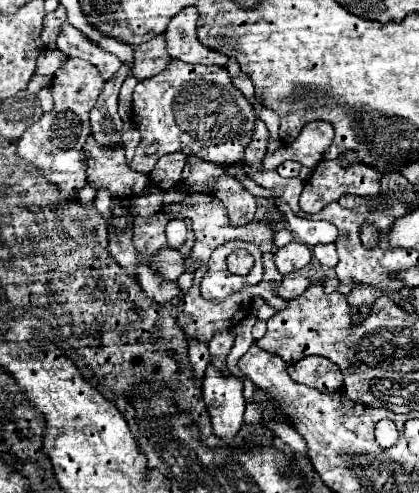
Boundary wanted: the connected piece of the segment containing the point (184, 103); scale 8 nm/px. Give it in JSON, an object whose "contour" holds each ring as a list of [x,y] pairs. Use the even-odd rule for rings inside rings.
{"contour":[[[181,60],[171,64],[157,76],[141,80],[133,92],[133,122],[139,128],[143,142],[131,162],[133,170],[141,170],[145,150],[157,146],[155,158],[171,152],[195,154],[201,160],[215,164],[235,164],[243,158],[243,148],[251,140],[255,110],[251,118],[251,102],[237,90],[219,66],[193,66]]]}

